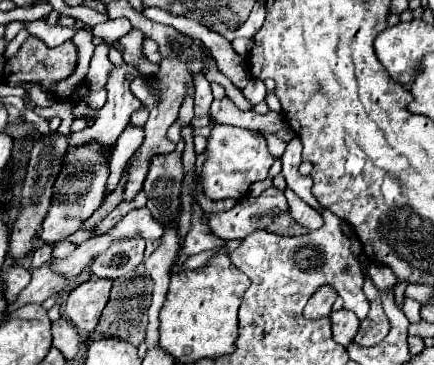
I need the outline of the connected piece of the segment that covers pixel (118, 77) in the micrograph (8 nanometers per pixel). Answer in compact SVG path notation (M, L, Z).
M127 63L113 65L113 71L109 73L109 79L105 85L105 89L109 91L107 103L97 111L97 121L91 127L71 135L69 145L83 145L95 139L103 145L113 147L119 133L127 127L133 111L143 107L141 101L135 99L129 89L129 83L139 75L143 73L139 73L135 67Z

